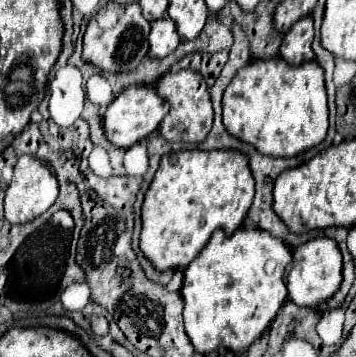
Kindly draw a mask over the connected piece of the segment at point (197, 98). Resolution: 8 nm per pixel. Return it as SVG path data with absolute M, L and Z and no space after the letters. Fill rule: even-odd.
M181 69L175 73L165 73L157 83L157 93L169 101L171 109L167 117L159 125L159 133L167 141L183 141L183 143L201 143L211 131L213 125L213 105L209 97L209 87L201 73L191 69Z

